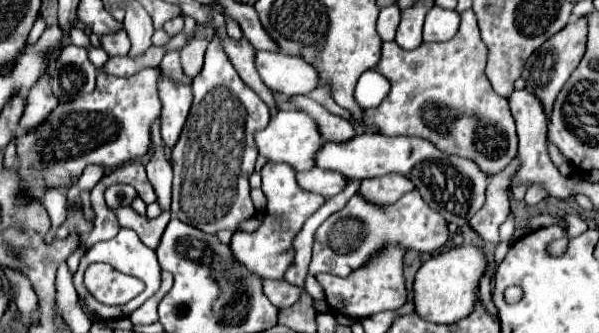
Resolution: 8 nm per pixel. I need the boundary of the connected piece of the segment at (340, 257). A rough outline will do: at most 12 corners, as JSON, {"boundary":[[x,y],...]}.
{"boundary":[[417,189],[355,195],[317,229],[309,273],[347,277],[387,245],[431,253],[447,221]]}

